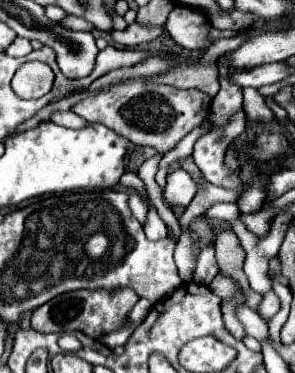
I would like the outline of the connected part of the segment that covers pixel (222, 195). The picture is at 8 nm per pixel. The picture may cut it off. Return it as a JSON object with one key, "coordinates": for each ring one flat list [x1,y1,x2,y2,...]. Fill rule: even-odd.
{"coordinates":[[204,179,204,185,199,187,197,194,179,219,179,223,183,228,187,228,193,219,203,215,213,204,235,202,235,200,237,200,237,192,222,190,221,187,214,186]]}

